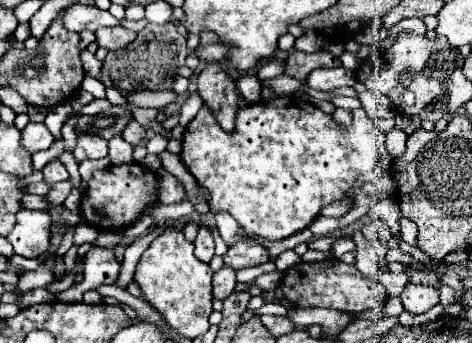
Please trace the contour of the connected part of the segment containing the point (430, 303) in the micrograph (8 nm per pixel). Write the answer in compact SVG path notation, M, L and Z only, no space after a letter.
M409 282L403 288L399 298L403 302L403 308L409 314L423 314L431 310L435 304L439 304L439 290L435 286L423 286L423 284Z

